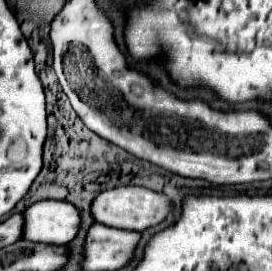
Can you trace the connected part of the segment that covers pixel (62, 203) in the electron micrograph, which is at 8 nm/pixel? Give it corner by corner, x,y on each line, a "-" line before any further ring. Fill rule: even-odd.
42,200
24,210
24,240
68,244
80,230
80,212
66,200

